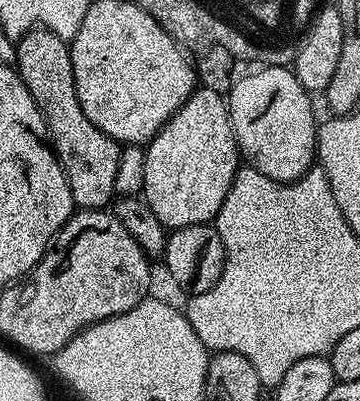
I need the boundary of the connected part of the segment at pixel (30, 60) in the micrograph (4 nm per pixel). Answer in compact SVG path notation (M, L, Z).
M32 29L17 42L16 68L46 120L49 140L68 179L75 206L79 210L106 209L116 197L116 167L122 149L119 142L104 135L104 131L84 115L84 107L80 107L76 95L69 44L48 29Z

